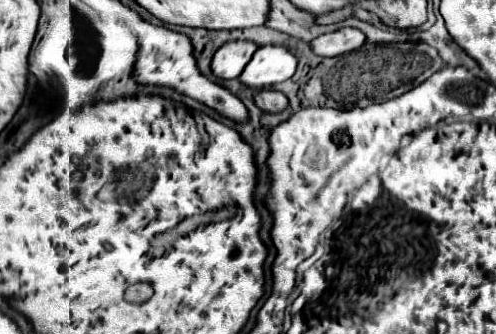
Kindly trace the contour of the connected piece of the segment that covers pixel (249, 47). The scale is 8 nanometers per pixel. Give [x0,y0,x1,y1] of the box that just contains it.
[211,41,257,79]

